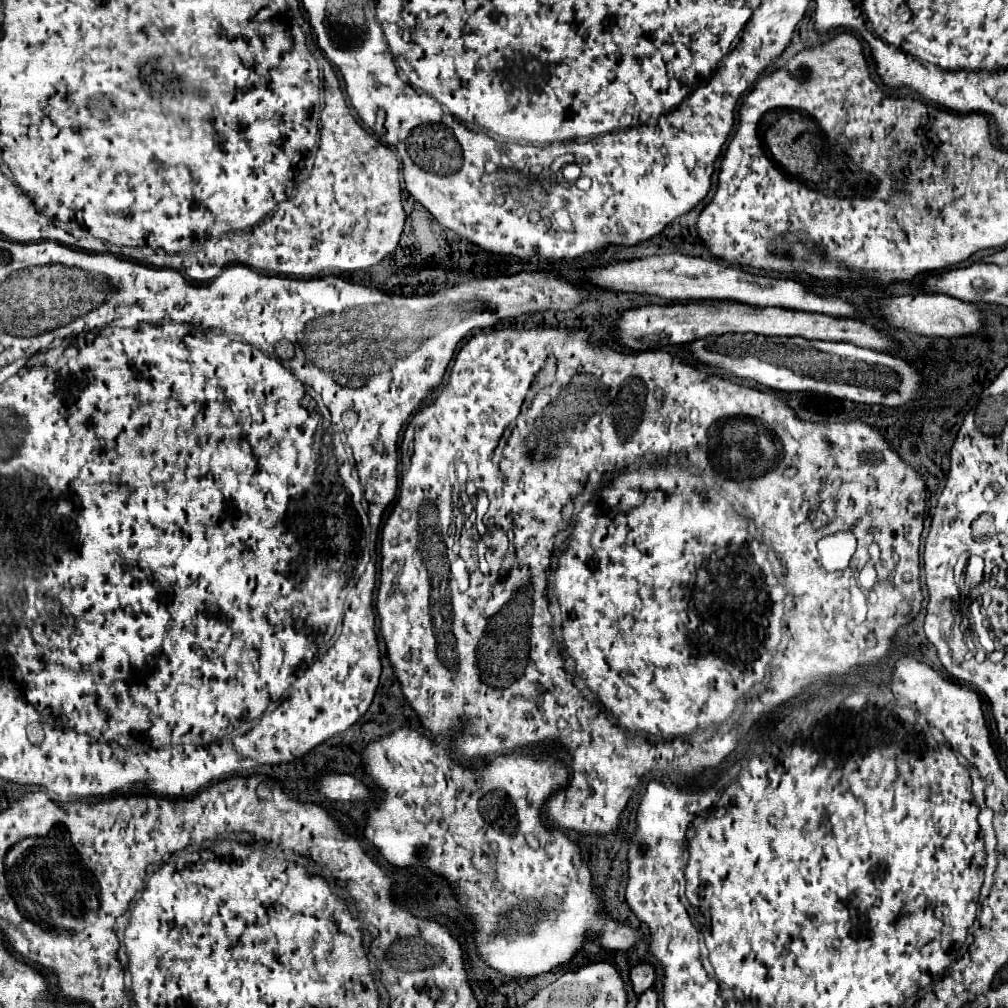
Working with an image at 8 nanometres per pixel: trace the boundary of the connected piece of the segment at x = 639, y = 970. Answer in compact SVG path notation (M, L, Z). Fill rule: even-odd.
M641 962L641 964L633 966L629 970L629 982L631 982L631 988L633 988L635 994L643 994L655 982L655 970L653 970L653 966L647 964L647 962Z

